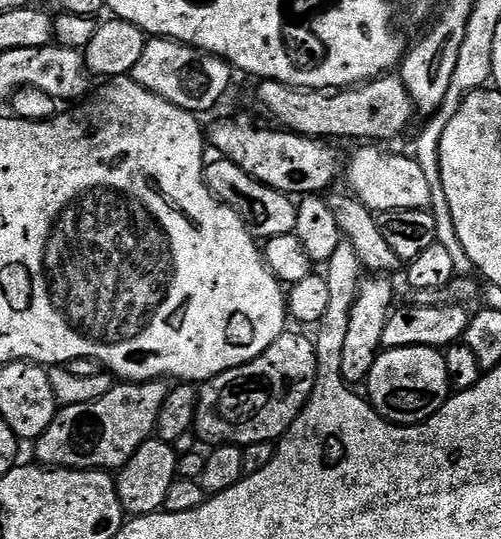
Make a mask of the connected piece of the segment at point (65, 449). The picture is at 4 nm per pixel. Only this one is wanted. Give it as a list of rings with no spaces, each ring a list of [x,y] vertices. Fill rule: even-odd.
[[[163,380],[123,382],[112,385],[111,390],[105,392],[105,396],[101,396],[89,404],[63,406],[56,413],[53,424],[49,424],[49,428],[45,428],[45,432],[40,438],[34,439],[34,461],[40,466],[61,470],[118,471],[137,452],[137,448],[141,448],[141,444],[155,434],[157,416],[161,412],[161,404],[165,404],[168,389],[168,383]]]

